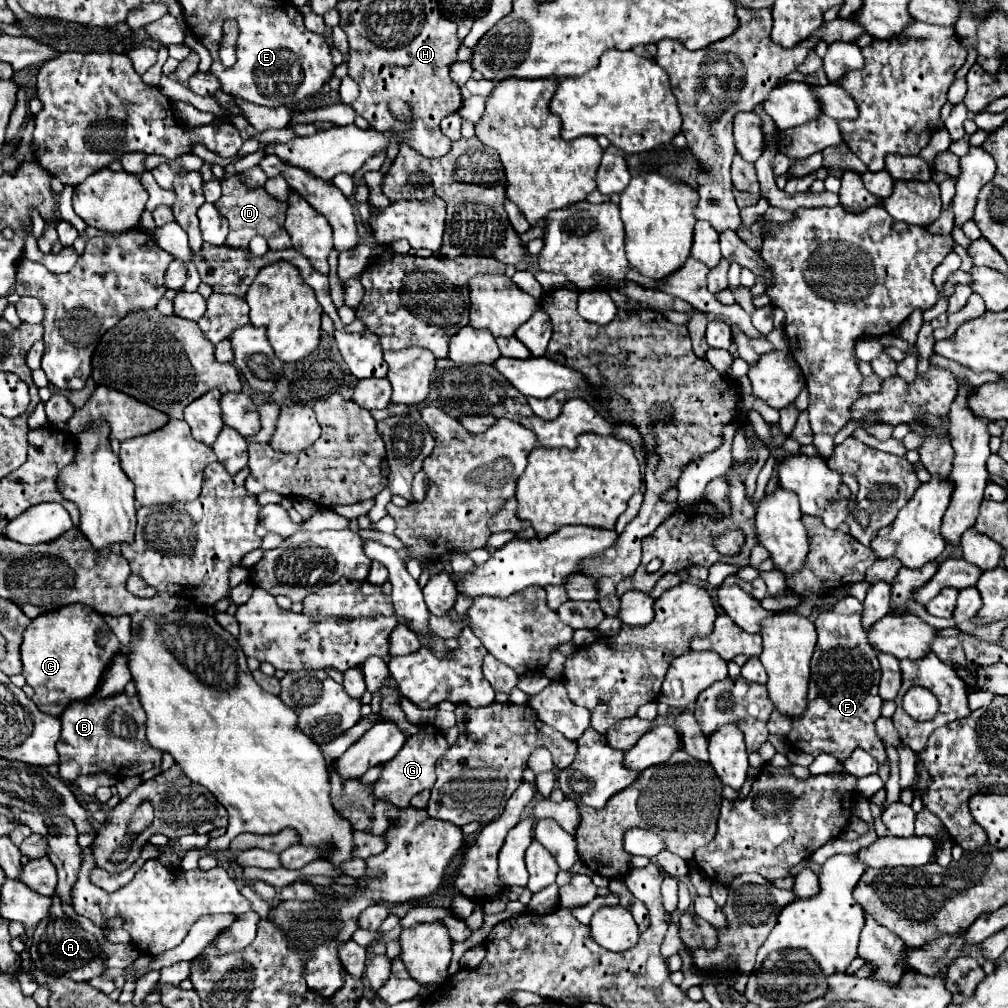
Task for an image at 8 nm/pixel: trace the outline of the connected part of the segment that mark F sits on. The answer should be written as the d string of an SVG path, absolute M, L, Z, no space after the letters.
M853 596L837 602L833 610L821 612L815 620L819 634L815 654L811 658L811 682L807 708L803 716L793 718L787 740L791 748L819 756L833 754L839 762L845 762L853 748L863 748L881 764L887 754L883 742L875 732L875 720L881 716L879 686L879 660L877 650L867 642L867 632L861 626L861 602Z

